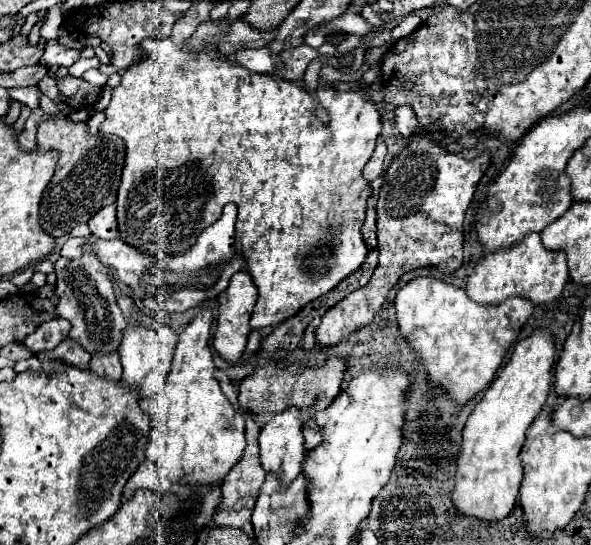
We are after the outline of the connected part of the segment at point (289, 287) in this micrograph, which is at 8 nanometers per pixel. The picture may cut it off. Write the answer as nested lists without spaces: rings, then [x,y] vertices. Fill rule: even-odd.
[[[146,39],[144,55],[146,57],[140,63],[136,63],[136,67],[130,67],[122,75],[122,83],[112,89],[110,105],[104,111],[106,119],[100,125],[100,133],[118,135],[126,145],[122,181],[118,185],[118,195],[116,195],[116,219],[118,219],[118,233],[120,233],[118,239],[122,239],[126,245],[130,245],[142,253],[150,253],[150,255],[158,255],[158,257],[180,255],[194,245],[196,237],[206,227],[210,227],[212,223],[216,223],[220,219],[220,213],[226,203],[236,203],[236,207],[238,207],[236,255],[244,257],[244,261],[246,261],[244,271],[252,277],[252,281],[258,287],[258,301],[256,301],[256,307],[254,307],[254,313],[250,319],[252,329],[274,327],[274,325],[294,317],[310,301],[332,291],[342,279],[346,279],[350,273],[354,273],[362,267],[362,263],[368,255],[368,247],[362,239],[360,227],[364,223],[366,201],[372,195],[370,183],[362,177],[362,169],[368,163],[368,159],[372,157],[376,139],[382,129],[380,113],[374,109],[374,105],[370,105],[364,99],[366,85],[358,93],[340,93],[340,91],[334,91],[332,85],[318,87],[318,93],[316,93],[318,101],[324,105],[324,109],[330,115],[330,127],[322,127],[322,123],[318,121],[318,117],[314,113],[316,101],[306,93],[306,89],[296,87],[294,83],[278,79],[278,77],[252,73],[246,67],[242,67],[240,63],[236,63],[234,57],[222,57],[222,59],[210,57],[206,47],[202,47],[198,55],[192,55],[190,51],[186,51],[182,47],[176,47],[170,39],[152,39],[152,41]]]

